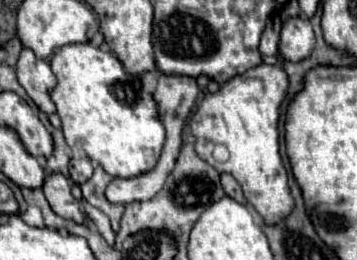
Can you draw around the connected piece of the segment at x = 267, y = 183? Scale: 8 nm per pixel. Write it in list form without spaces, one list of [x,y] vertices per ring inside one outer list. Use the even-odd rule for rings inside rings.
[[[260,63],[250,71],[244,71],[242,75],[232,77],[230,81],[222,83],[216,93],[206,93],[200,101],[196,113],[190,117],[190,129],[194,131],[196,139],[196,153],[208,161],[212,167],[216,167],[220,173],[230,173],[242,187],[244,197],[254,209],[264,217],[266,223],[276,223],[278,219],[286,217],[294,205],[288,189],[288,177],[286,169],[282,167],[282,159],[278,153],[278,109],[288,89],[288,75],[280,65],[266,65]],[[216,143],[222,143],[230,151],[230,159],[226,163],[218,163],[212,157],[212,149]]]

